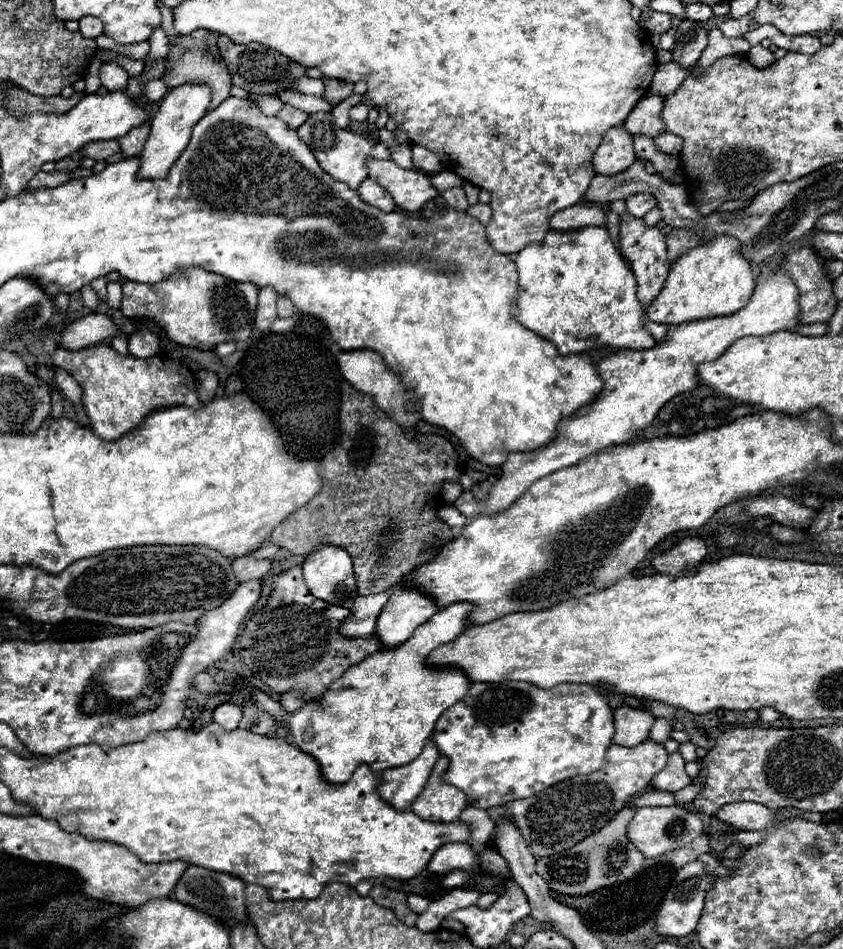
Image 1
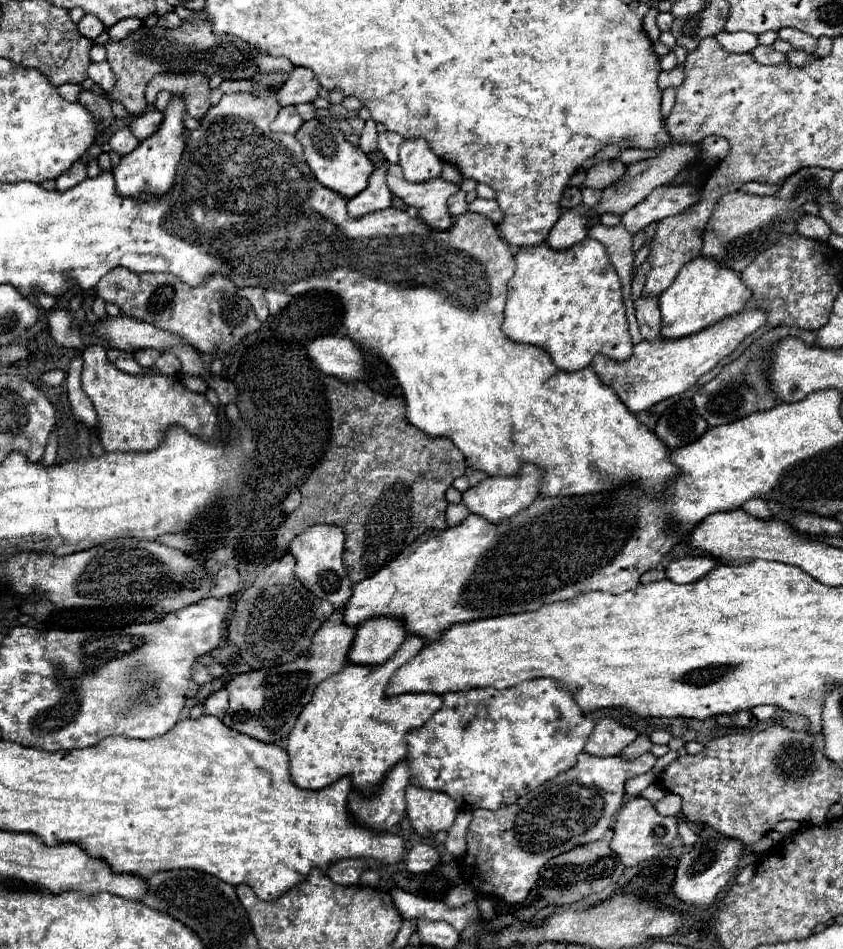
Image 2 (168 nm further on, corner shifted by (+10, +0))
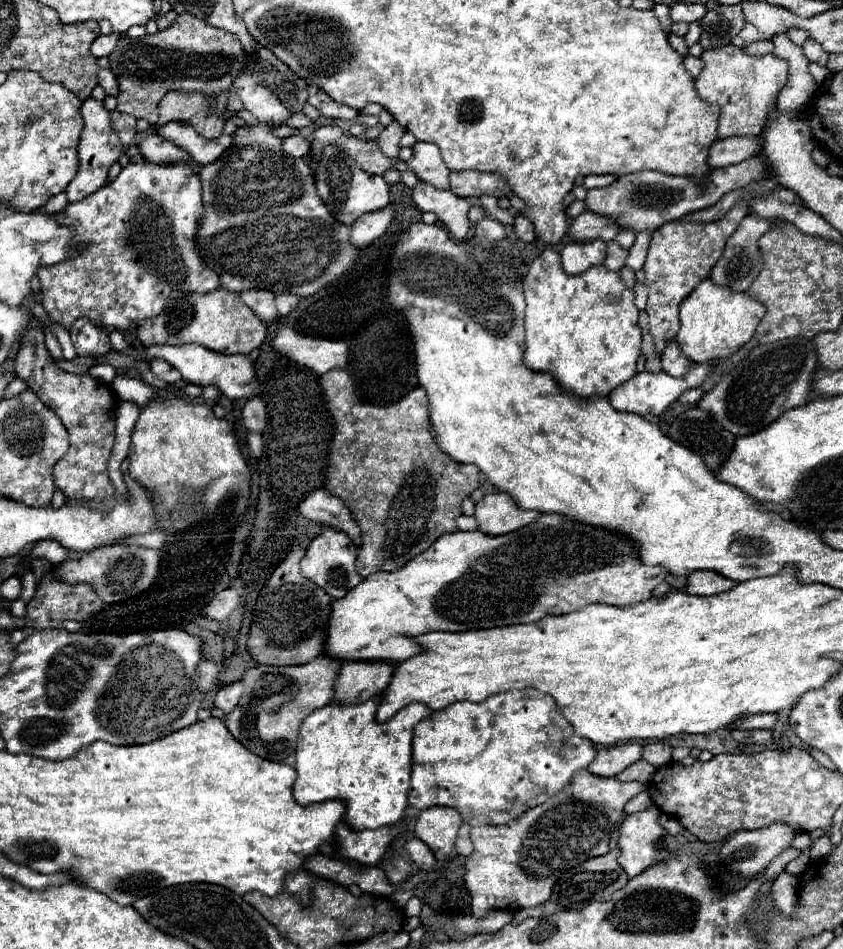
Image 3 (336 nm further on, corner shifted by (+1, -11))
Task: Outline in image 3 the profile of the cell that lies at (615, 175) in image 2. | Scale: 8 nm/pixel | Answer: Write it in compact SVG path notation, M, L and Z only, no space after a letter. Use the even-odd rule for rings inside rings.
M747 158L741 164L713 170L711 174L707 174L705 184L697 184L691 176L669 176L661 172L635 172L635 174L617 178L611 186L589 190L585 204L587 204L587 210L617 220L621 228L629 228L633 232L657 230L665 222L679 220L685 214L713 206L723 194L731 190L741 190L753 180L759 180L763 172L765 172L765 164L759 158Z

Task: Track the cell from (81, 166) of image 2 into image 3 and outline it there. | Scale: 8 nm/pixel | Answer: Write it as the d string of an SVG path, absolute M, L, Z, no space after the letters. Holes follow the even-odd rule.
M87 98L83 100L83 106L81 106L81 116L85 120L85 130L81 134L81 142L79 142L79 172L77 176L69 182L65 194L67 194L67 200L69 202L81 202L83 198L91 196L93 192L97 192L99 188L103 188L107 182L107 172L109 168L119 160L121 156L121 150L123 150L123 144L119 142L117 134L111 130L111 124L109 124L109 112L105 110L103 102L95 100L95 98Z

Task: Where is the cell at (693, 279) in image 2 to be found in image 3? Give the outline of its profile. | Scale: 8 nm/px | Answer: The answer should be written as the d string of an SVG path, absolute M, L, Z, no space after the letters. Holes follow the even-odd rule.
M707 278L695 286L679 306L681 328L677 332L677 344L693 362L721 362L751 340L765 312L763 304L753 300L747 292L733 292L731 288L717 286Z

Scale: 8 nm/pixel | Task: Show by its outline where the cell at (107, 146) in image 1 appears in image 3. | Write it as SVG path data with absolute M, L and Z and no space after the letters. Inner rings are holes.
M149 134L145 136L139 144L139 154L147 160L147 162L155 162L155 164L167 164L167 162L189 162L193 166L195 172L199 172L199 164L195 164L191 160L191 156L187 156L187 152L183 152L181 148L177 148L175 144L163 140L157 134Z

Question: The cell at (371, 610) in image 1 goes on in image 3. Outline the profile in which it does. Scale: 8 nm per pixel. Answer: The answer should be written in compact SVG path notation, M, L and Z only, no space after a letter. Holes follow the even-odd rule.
M325 654L303 666L257 666L247 670L241 680L243 696L231 716L225 716L229 732L257 756L293 766L299 728L313 710L333 702L339 670L341 662Z

